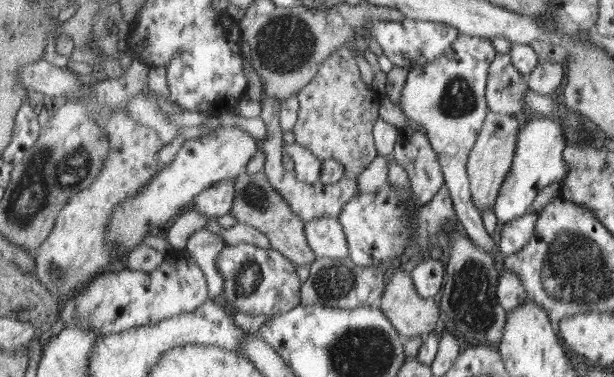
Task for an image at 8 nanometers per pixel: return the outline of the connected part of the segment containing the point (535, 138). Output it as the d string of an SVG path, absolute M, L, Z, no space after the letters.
M528 114L528 120L524 126L519 127L513 163L511 163L507 179L501 184L493 206L494 213L499 220L508 223L523 216L529 212L539 190L565 179L567 164L561 155L565 149L565 142L566 137L562 126L554 118Z

